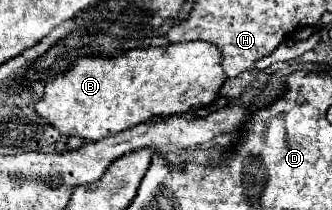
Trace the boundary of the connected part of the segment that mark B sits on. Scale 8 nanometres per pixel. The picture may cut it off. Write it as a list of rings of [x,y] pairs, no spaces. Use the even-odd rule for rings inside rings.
[[[189,41],[189,43],[179,43],[179,45],[167,45],[167,47],[133,49],[133,51],[125,53],[125,55],[119,55],[119,57],[79,57],[77,63],[75,63],[69,71],[65,71],[63,75],[57,75],[53,81],[49,81],[49,83],[45,85],[45,95],[43,95],[43,99],[35,105],[35,111],[37,111],[49,125],[53,125],[55,129],[59,129],[61,135],[67,135],[67,137],[83,137],[85,141],[99,141],[99,139],[103,139],[105,135],[119,133],[119,131],[123,131],[123,129],[127,129],[127,127],[133,127],[133,125],[143,123],[143,121],[149,121],[149,119],[153,119],[153,117],[183,115],[183,113],[187,113],[187,111],[195,111],[195,109],[199,109],[199,107],[207,107],[207,105],[211,105],[211,93],[209,93],[211,89],[209,89],[207,85],[201,85],[201,89],[199,89],[199,83],[217,81],[217,83],[219,83],[219,89],[221,89],[221,85],[225,83],[225,79],[227,79],[227,75],[225,75],[223,69],[221,69],[221,55],[219,55],[219,51],[217,51],[211,43],[205,43],[205,41]]]

